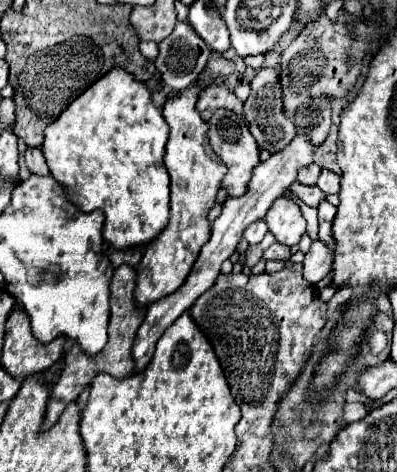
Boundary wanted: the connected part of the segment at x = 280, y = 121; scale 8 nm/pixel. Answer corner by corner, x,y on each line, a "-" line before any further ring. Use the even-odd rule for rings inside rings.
262,68
256,74
256,78
250,82
250,86
252,86
252,92
250,92
248,100
244,102
244,114
246,114
246,122
250,126
250,132
256,138
258,146
262,146
270,152
278,152
296,134
294,122
282,114
282,90
280,90
280,82
278,82
278,70

